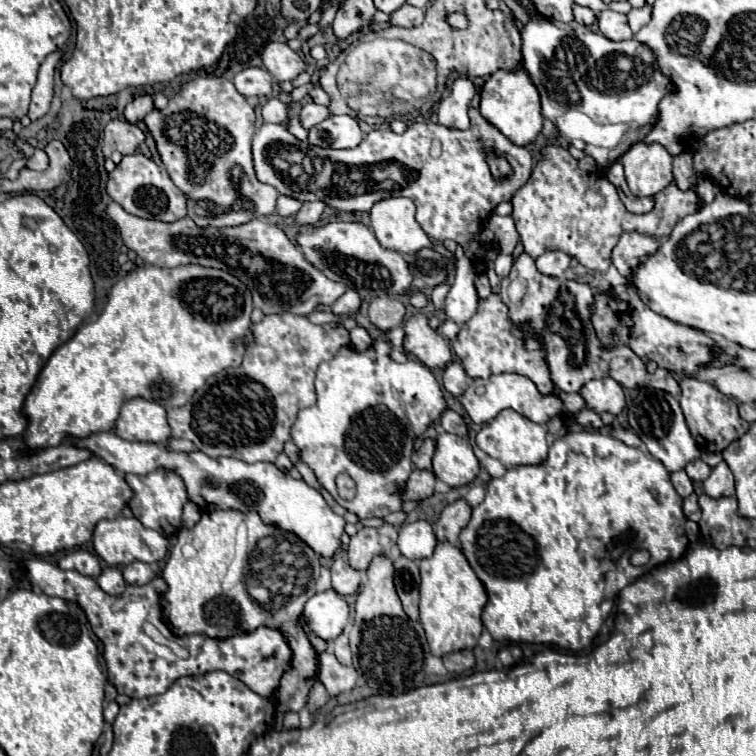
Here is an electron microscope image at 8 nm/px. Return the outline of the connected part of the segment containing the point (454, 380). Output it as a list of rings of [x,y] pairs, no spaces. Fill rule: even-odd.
[[[449,363],[445,367],[445,373],[443,373],[443,387],[453,393],[455,397],[459,397],[465,387],[467,387],[467,373],[465,369],[459,365],[459,363]]]

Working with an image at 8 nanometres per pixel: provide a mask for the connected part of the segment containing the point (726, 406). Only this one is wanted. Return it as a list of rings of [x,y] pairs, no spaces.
[[[685,377],[685,379],[679,381],[679,385],[681,385],[681,391],[683,391],[679,403],[681,403],[689,431],[695,437],[695,441],[699,443],[699,449],[723,451],[729,443],[733,443],[735,439],[739,439],[741,435],[747,433],[749,423],[739,417],[737,403],[731,397],[717,391],[711,383],[699,381],[695,377]]]

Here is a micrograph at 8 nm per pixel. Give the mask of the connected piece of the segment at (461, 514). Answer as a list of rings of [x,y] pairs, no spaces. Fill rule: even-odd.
[[[457,499],[455,503],[449,503],[445,509],[443,509],[443,513],[441,513],[441,517],[439,517],[439,521],[435,523],[435,535],[437,535],[437,539],[439,541],[449,541],[449,543],[459,543],[459,533],[461,533],[461,529],[469,523],[469,519],[471,519],[471,505],[465,501],[465,499]]]

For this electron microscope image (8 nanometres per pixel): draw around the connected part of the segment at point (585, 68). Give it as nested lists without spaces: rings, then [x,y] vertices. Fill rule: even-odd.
[[[531,19],[525,29],[521,31],[521,39],[523,39],[523,67],[529,71],[531,79],[535,81],[539,93],[541,93],[541,111],[543,117],[557,121],[561,115],[565,115],[569,109],[577,109],[585,115],[589,115],[595,123],[599,125],[607,125],[607,123],[625,123],[629,125],[629,129],[625,131],[625,135],[621,137],[619,145],[615,149],[605,149],[605,147],[595,147],[595,145],[583,145],[581,149],[591,155],[597,165],[601,169],[605,169],[611,161],[617,161],[623,151],[629,149],[629,145],[641,141],[649,129],[641,129],[641,127],[651,127],[653,123],[659,121],[659,101],[663,97],[663,93],[659,89],[651,89],[655,87],[653,83],[645,83],[641,81],[641,63],[647,63],[643,59],[651,59],[653,51],[643,45],[637,39],[627,39],[627,41],[611,41],[605,35],[595,35],[595,33],[583,33],[583,31],[575,31],[575,29],[559,29],[553,23],[545,21],[545,19]]]

